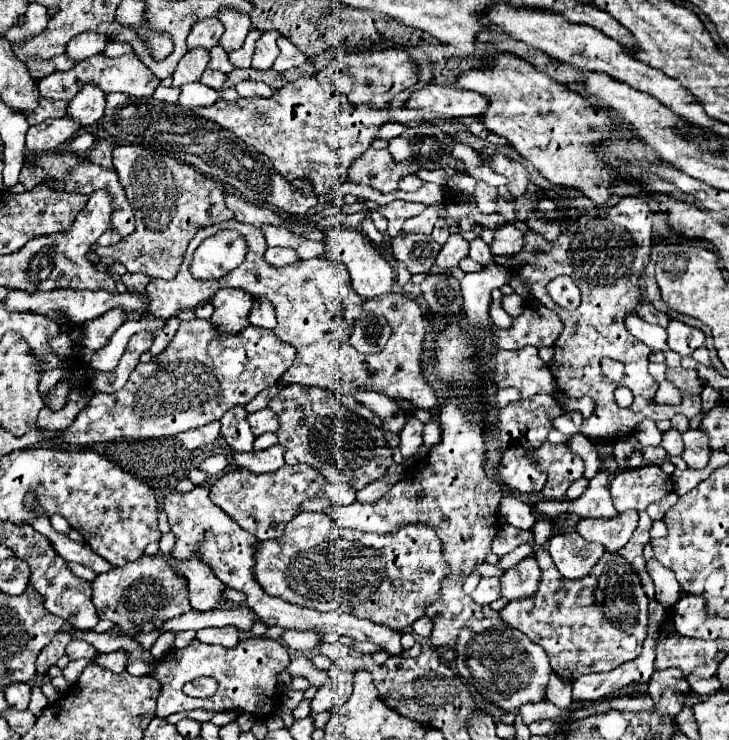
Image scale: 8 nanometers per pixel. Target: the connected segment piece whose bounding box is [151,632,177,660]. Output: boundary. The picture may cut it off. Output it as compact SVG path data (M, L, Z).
M165 632L165 634L161 634L159 636L159 640L155 642L155 646L153 646L153 650L151 650L151 656L153 658L161 658L161 656L165 656L171 648L173 648L173 642L175 642L175 632Z

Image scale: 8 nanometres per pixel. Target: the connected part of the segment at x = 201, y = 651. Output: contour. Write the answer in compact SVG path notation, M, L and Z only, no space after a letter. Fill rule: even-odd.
M193 638L183 650L171 650L165 660L155 662L155 678L161 684L157 698L157 716L167 718L169 714L183 710L215 710L215 712L245 712L255 718L267 718L281 706L281 694L277 688L277 676L289 664L285 646L271 638L247 638L237 648L207 646ZM197 676L211 676L217 680L217 694L213 698L189 698L181 694L185 680Z

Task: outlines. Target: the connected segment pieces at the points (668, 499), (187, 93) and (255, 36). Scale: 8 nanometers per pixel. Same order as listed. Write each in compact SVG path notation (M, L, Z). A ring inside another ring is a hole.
M671 492L660 501L650 504L646 511L653 521L661 520L667 510L677 503L678 499L679 496L676 493ZM651 512L653 512L653 514L651 514Z
M191 82L181 86L179 104L183 108L207 108L219 100L219 92L213 88L207 88L201 82Z
M251 30L247 34L247 40L245 44L235 50L235 52L229 52L229 60L237 66L237 68L249 68L251 66L251 56L253 56L253 50L255 50L255 42L261 38L261 32L259 30Z

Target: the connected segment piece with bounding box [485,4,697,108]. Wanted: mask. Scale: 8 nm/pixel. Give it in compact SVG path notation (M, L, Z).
M495 4L485 16L491 24L499 26L503 32L511 34L515 40L521 40L521 42L549 54L551 58L555 58L559 62L573 64L579 70L609 74L611 78L625 82L631 88L637 88L641 92L655 96L661 104L667 104L669 108L682 103L697 104L697 100L683 88L683 84L679 84L679 80L665 76L663 72L651 68L649 64L645 64L641 60L635 60L613 38L601 34L593 26L571 24L561 14L553 14L553 12L545 12L545 10L523 10L523 8L515 8L515 6L507 6L507 4Z

